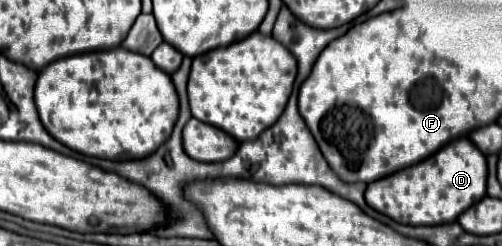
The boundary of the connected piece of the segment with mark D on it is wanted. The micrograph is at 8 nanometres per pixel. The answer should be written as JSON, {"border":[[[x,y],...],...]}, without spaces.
{"border":[[[470,138],[448,142],[434,156],[408,166],[392,176],[370,182],[366,188],[366,202],[370,208],[390,216],[400,224],[432,226],[454,222],[466,208],[476,204],[486,194],[486,158],[472,144]]]}

